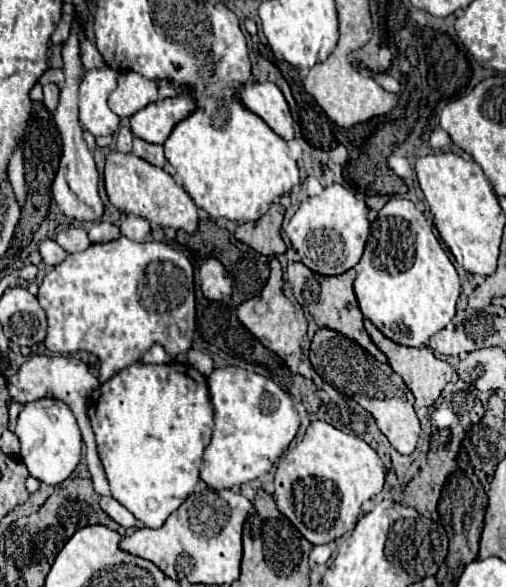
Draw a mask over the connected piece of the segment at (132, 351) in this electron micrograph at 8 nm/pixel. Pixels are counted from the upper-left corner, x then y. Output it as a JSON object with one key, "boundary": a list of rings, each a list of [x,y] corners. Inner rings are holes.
{"boundary":[[[120,236],[112,242],[102,242],[102,244],[90,244],[84,252],[76,252],[76,254],[68,254],[68,258],[60,264],[60,266],[54,266],[42,280],[40,288],[38,288],[38,302],[40,306],[44,308],[46,312],[46,320],[48,320],[48,336],[46,336],[46,348],[52,352],[52,354],[76,354],[76,352],[92,352],[94,356],[98,356],[100,360],[100,384],[104,384],[106,380],[110,380],[116,372],[120,372],[122,368],[126,368],[128,364],[134,364],[136,360],[140,360],[154,344],[160,344],[164,346],[164,350],[174,358],[176,354],[180,352],[186,352],[190,350],[190,344],[192,344],[192,334],[194,334],[194,316],[196,316],[196,310],[194,310],[194,268],[192,264],[188,262],[188,258],[162,244],[162,242],[154,242],[154,240],[146,240],[146,242],[136,242],[136,240],[130,240],[126,236]],[[180,326],[184,326],[186,330],[180,332]]]}

